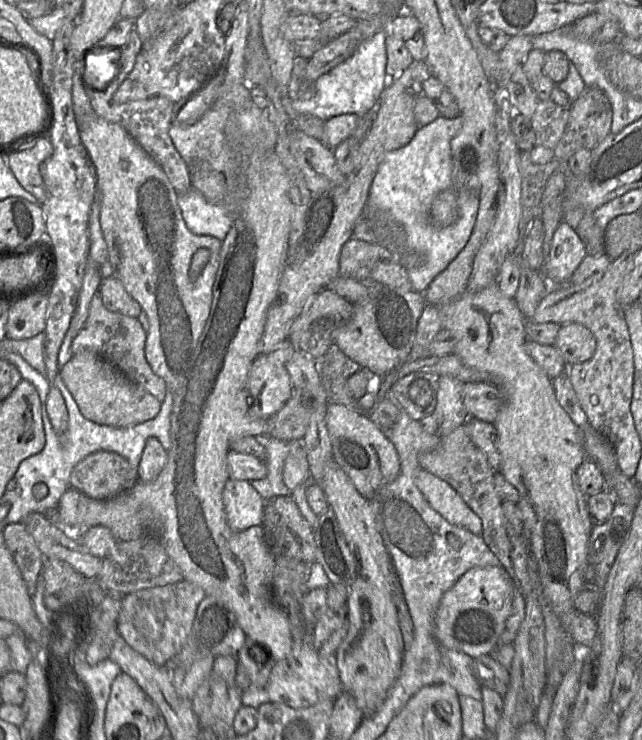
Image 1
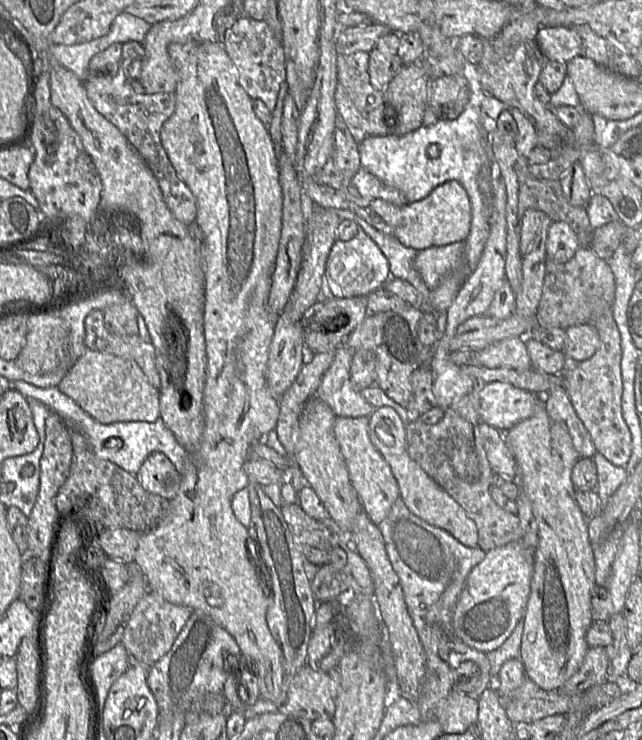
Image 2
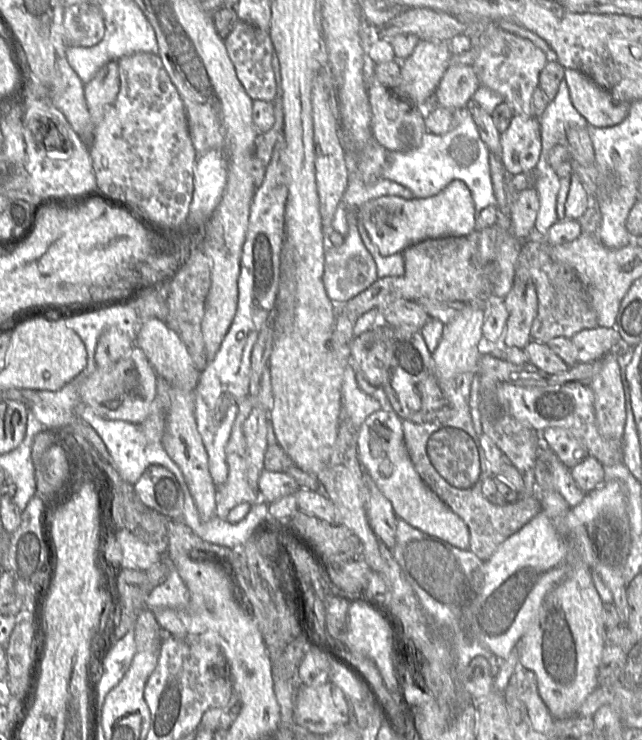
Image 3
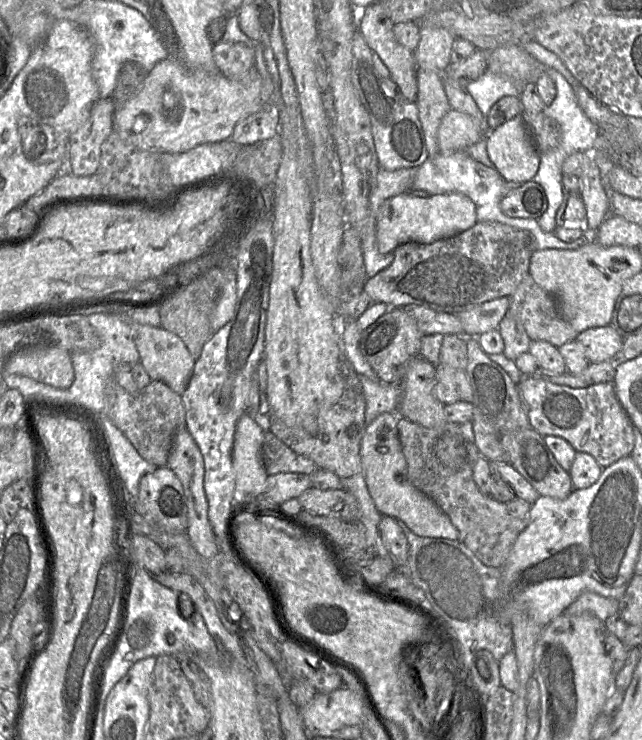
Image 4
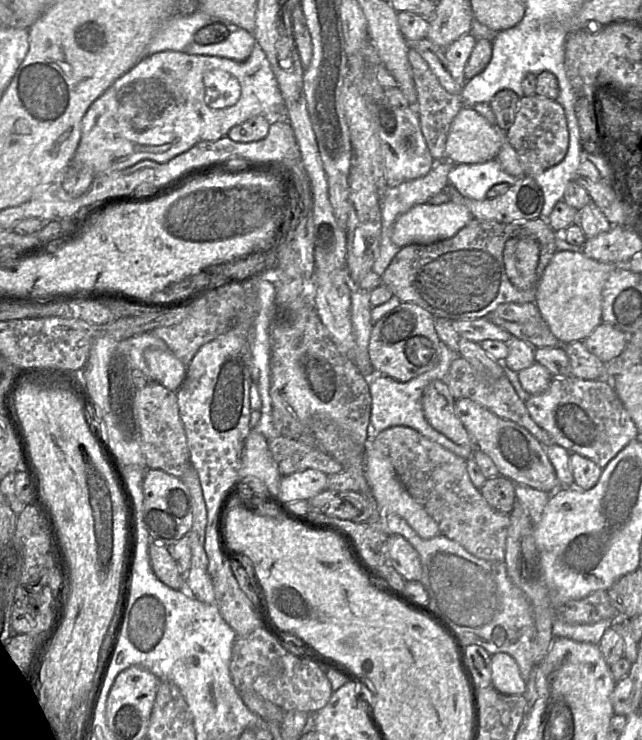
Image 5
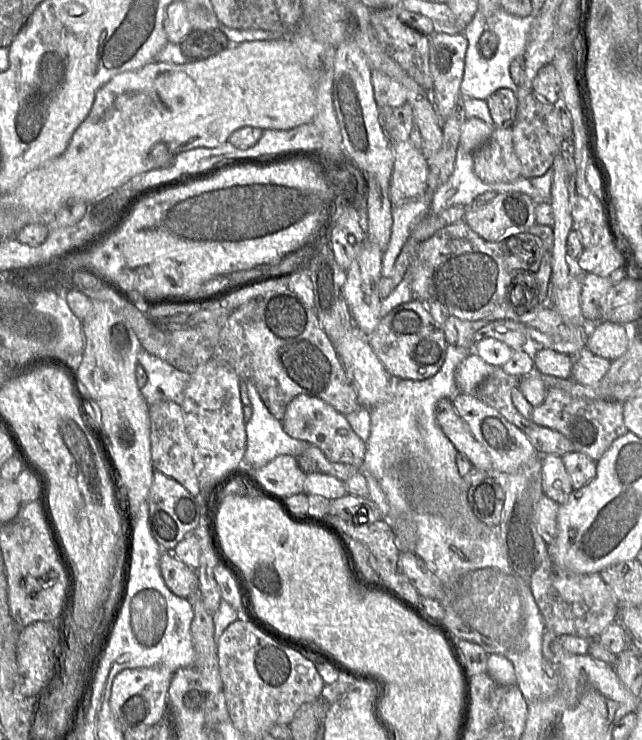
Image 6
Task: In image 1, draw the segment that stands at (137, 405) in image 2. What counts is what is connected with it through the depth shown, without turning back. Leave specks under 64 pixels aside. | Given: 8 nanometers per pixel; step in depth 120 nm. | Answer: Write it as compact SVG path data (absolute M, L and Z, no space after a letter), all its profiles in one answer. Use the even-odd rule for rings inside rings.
M92 351L72 356L59 370L82 415L95 423L116 427L132 426L153 419L161 402L114 364Z

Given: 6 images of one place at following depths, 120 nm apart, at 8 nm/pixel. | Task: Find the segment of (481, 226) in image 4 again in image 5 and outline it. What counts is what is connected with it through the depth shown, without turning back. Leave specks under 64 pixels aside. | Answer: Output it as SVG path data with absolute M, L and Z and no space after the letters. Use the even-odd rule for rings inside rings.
M540 218L508 224L472 219L450 238L401 247L381 275L381 283L388 286L401 303L416 304L434 318L468 320L486 317L504 303L535 303L538 280L557 252L556 237L557 232Z

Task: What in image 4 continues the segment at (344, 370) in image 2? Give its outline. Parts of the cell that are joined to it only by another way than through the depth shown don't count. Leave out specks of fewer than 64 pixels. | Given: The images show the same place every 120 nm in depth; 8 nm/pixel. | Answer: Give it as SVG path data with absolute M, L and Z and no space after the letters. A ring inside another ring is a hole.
M358 374L366 402L365 426L370 425L382 413L396 413L402 395L400 383L375 382Z

